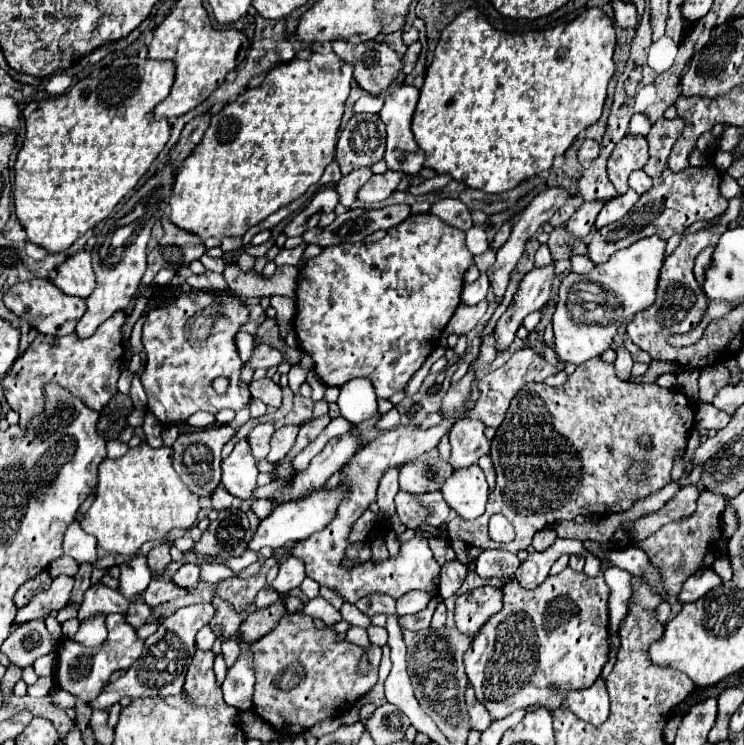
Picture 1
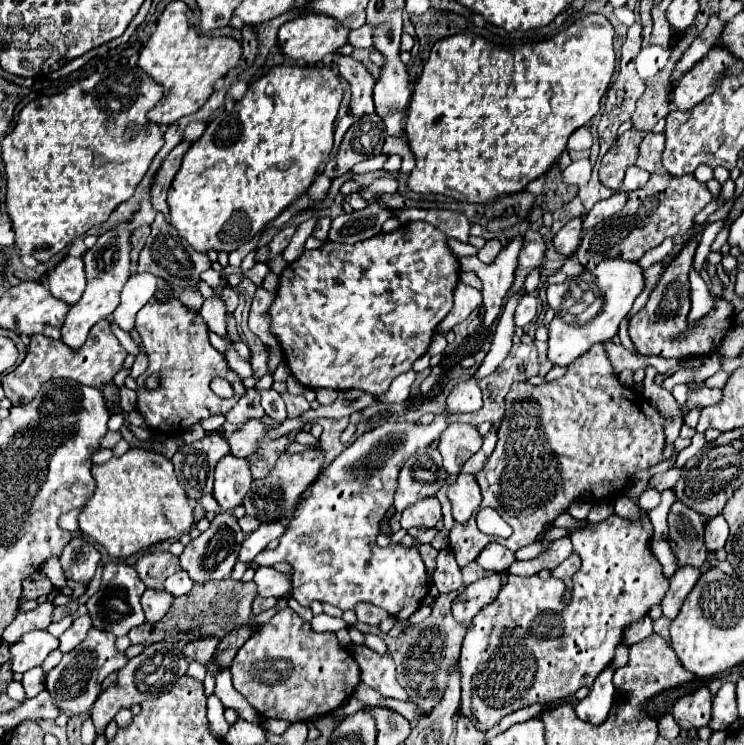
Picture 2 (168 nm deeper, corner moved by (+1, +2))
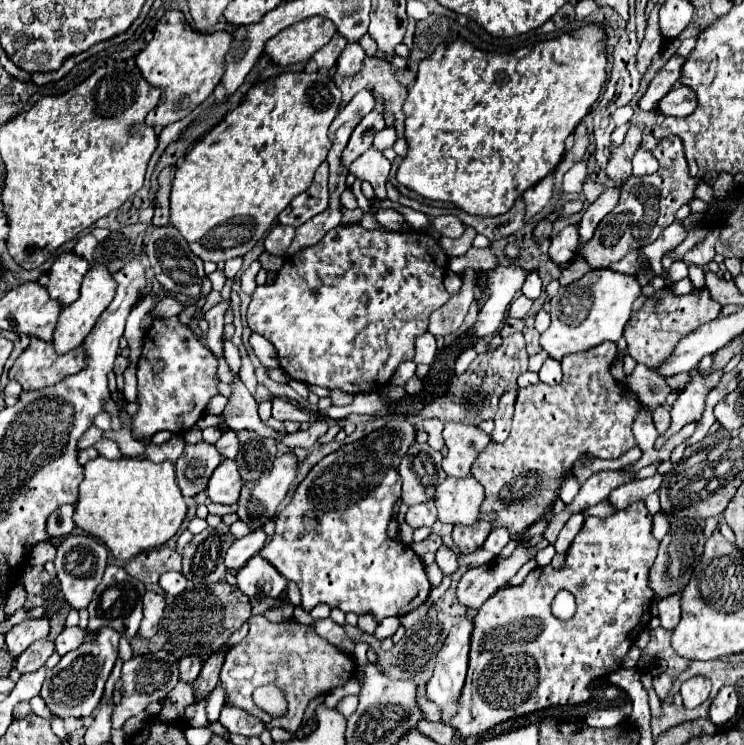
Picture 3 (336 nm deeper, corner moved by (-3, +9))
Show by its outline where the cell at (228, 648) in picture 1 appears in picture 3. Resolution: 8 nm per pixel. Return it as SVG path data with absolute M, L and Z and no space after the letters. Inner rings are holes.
M218 685L210 695L208 695L208 721L218 721L218 715L220 715L220 709L224 705L224 685Z

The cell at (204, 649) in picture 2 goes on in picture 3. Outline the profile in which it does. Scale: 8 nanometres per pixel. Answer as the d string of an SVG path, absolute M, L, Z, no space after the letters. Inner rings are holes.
M182 657L180 659L180 681L192 683L202 669L202 659L200 657Z

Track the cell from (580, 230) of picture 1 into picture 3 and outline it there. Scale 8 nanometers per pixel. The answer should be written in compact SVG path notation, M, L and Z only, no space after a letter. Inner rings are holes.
M566 225L554 239L550 245L550 259L558 265L566 265L576 257L580 245L580 235L578 235L578 227L576 225Z

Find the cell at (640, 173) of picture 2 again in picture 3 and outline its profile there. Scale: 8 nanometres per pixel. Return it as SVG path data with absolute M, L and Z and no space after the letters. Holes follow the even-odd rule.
M638 149L632 157L632 175L636 177L642 177L642 175L650 175L650 173L656 173L658 171L658 161L654 159L654 155L646 149Z

